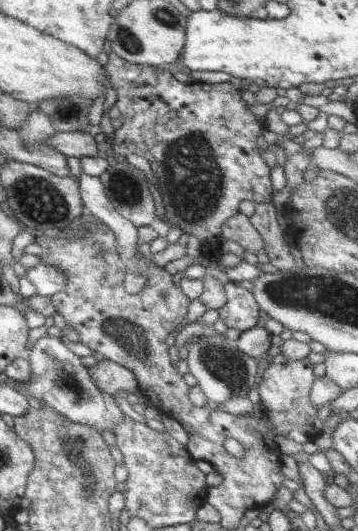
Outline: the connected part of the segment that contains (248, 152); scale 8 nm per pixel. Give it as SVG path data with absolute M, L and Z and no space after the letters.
M113 52L109 57L104 69L117 95L115 109L122 118L110 150L120 157L136 153L149 161L164 203L164 221L200 239L202 248L211 260L214 259L221 253L222 225L239 212L240 201L268 203L273 198L271 167L263 160L256 141L266 130L266 123L246 108L242 90L230 82L180 82L170 70L130 64Z

